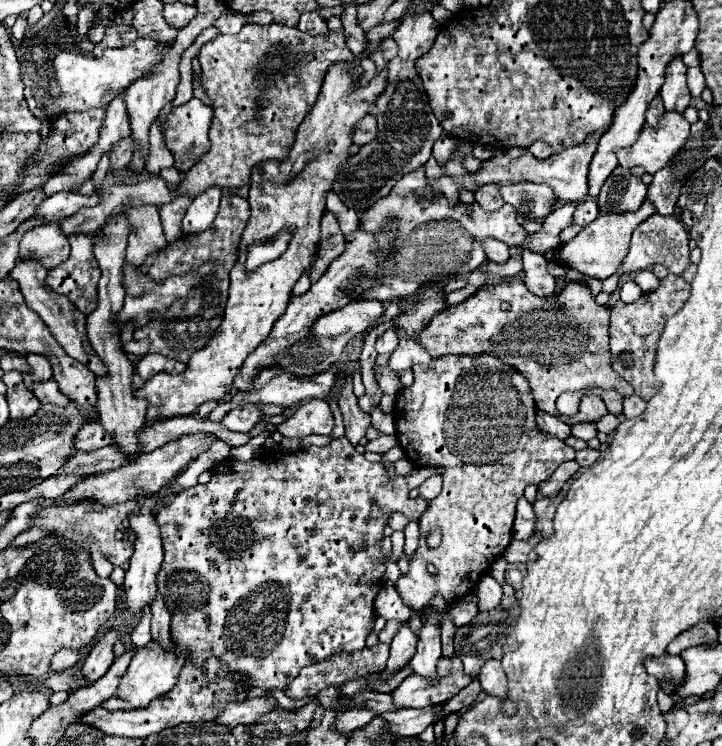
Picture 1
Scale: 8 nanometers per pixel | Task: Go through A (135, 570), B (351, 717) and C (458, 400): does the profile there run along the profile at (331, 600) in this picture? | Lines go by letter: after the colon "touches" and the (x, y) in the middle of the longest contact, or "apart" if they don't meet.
A: touches (161, 544)
B: apart
C: touches (432, 464)

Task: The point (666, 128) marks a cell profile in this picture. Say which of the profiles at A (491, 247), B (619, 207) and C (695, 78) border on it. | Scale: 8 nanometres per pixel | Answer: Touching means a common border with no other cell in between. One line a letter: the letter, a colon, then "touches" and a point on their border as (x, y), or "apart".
A: apart
B: touches (624, 167)
C: apart

